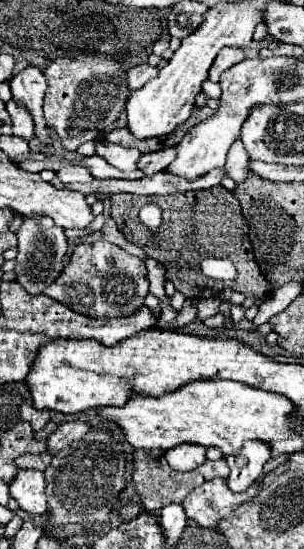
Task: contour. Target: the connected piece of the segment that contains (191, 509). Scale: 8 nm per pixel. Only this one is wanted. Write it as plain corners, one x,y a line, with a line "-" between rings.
214,478
198,488
194,488
182,502
188,518
196,520
204,528
214,528
216,522
230,514
230,510
238,504
244,504
258,492
258,484
252,484
246,492
236,494
226,486
226,480

